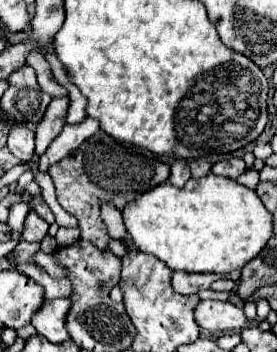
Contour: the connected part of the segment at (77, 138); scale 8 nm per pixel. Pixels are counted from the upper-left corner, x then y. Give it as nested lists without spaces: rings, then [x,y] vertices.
[[[84,119],[82,123],[76,125],[66,125],[64,131],[50,143],[50,147],[46,149],[46,153],[40,157],[38,163],[38,171],[46,173],[50,169],[50,165],[58,163],[60,159],[68,157],[70,153],[74,153],[86,139],[90,139],[92,135],[96,135],[100,131],[98,121],[96,119]]]

